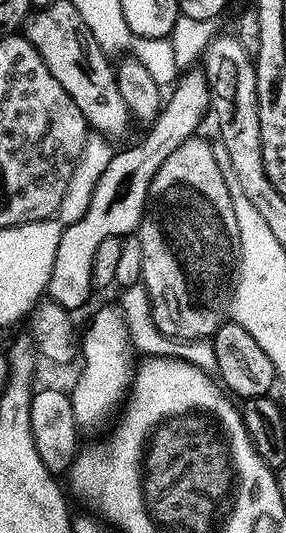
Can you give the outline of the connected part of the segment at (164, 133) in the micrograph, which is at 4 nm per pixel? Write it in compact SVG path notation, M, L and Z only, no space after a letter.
M196 70L183 76L184 73L171 89L172 97L163 101L159 116L147 129L149 132L144 144L138 145L133 152L117 151L97 182L94 194L84 209L84 216L73 224L64 224L64 232L58 238L58 250L55 251L54 266L46 292L52 302L71 314L78 313L79 308L94 293L92 271L98 245L111 236L131 237L139 229L145 208L149 205L151 183L162 162L166 162L166 158L170 158L170 154L174 154L174 150L178 150L182 142L197 135L201 131L200 123L203 122L204 115L209 115L210 97L203 71Z

